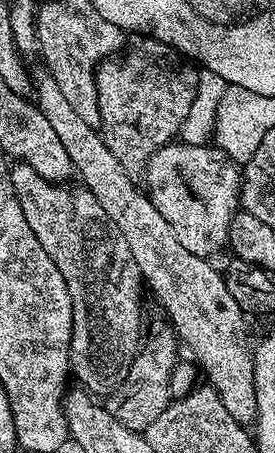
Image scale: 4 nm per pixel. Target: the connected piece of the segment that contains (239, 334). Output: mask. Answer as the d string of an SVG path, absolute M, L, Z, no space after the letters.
M39 68L33 74L33 98L39 110L53 124L61 148L69 152L74 173L87 190L105 208L105 216L125 236L129 252L137 264L146 289L159 297L163 305L166 321L175 331L178 341L183 342L195 353L194 359L207 373L206 381L221 396L221 404L229 411L229 416L242 424L254 423L257 419L257 392L255 391L255 359L252 347L247 347L247 326L242 308L229 293L227 279L210 265L208 259L197 256L173 236L173 228L165 221L165 216L157 212L150 198L141 189L134 177L109 152L102 133L91 126L65 100L57 80L46 68Z

